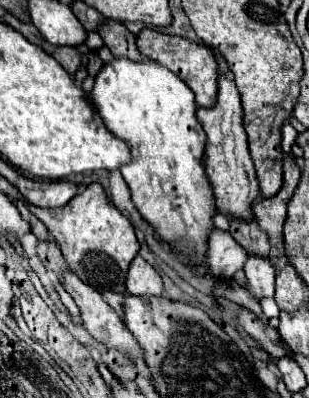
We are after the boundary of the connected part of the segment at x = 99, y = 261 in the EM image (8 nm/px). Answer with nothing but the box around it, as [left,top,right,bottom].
[27,183,139,293]

